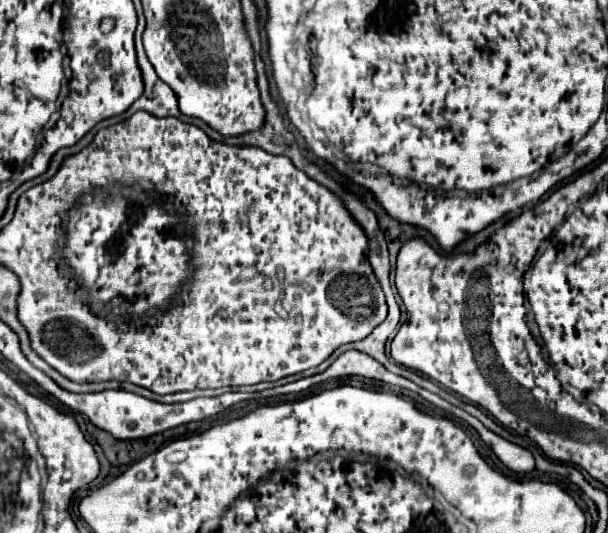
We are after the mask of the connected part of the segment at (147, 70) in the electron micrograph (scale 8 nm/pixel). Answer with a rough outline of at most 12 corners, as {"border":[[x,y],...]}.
{"border":[[143,52],[137,62],[143,74],[145,92],[121,114],[129,118],[137,110],[153,116],[175,116],[177,96],[157,76]]}

